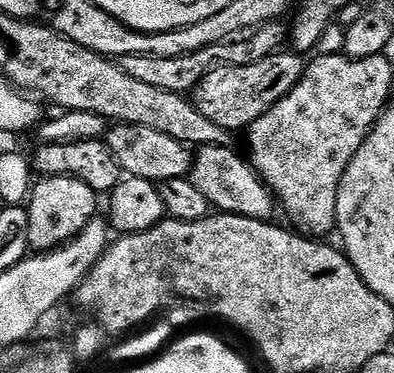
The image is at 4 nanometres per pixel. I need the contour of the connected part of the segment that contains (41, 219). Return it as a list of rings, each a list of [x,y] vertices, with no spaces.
[[[45,177],[34,182],[25,208],[29,215],[29,243],[35,251],[57,249],[67,244],[91,221],[96,220],[95,208],[100,198],[81,179],[72,177]]]

